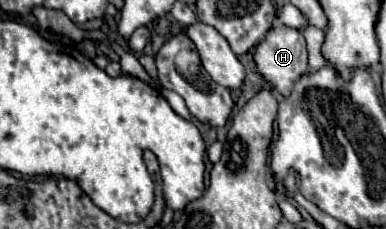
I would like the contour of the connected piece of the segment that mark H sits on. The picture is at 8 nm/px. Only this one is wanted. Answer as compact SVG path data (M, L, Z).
M273 27L265 39L255 47L255 63L259 73L271 81L273 89L281 95L289 95L293 89L293 83L305 73L307 69L307 51L305 51L305 37L301 31L291 27Z

